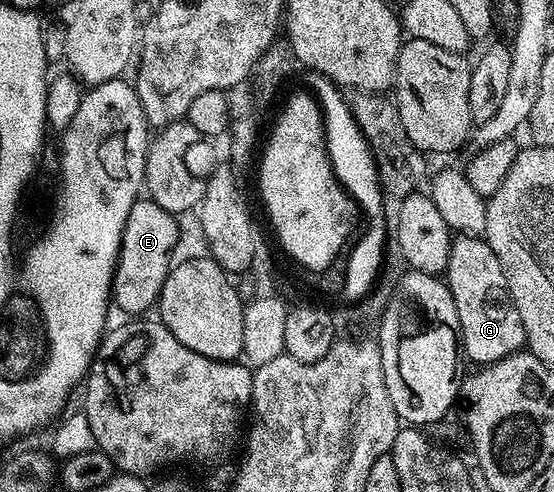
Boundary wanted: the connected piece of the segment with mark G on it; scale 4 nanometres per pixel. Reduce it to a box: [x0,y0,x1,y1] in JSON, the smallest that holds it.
[443,236,526,366]

